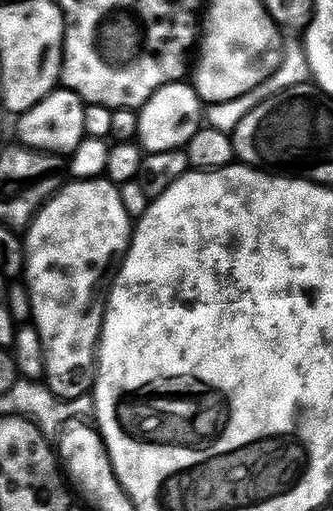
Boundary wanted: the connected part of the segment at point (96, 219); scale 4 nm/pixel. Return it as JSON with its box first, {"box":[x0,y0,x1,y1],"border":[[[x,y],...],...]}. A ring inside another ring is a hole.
{"box":[24,178,134,399],"border":[[[108,178],[100,179],[78,179],[69,181],[62,186],[61,190],[38,211],[33,222],[27,228],[27,234],[24,236],[25,245],[25,274],[24,282],[29,289],[31,297],[31,309],[33,317],[32,326],[37,328],[39,337],[43,341],[43,353],[45,354],[45,378],[44,382],[55,392],[61,399],[78,399],[84,395],[89,395],[93,390],[95,382],[95,368],[97,366],[97,348],[101,342],[101,326],[105,320],[105,301],[107,298],[107,288],[111,283],[111,276],[115,268],[124,259],[129,251],[129,242],[133,240],[134,220],[129,218],[127,209],[123,209],[123,197],[121,188],[116,183],[110,183]]]}

